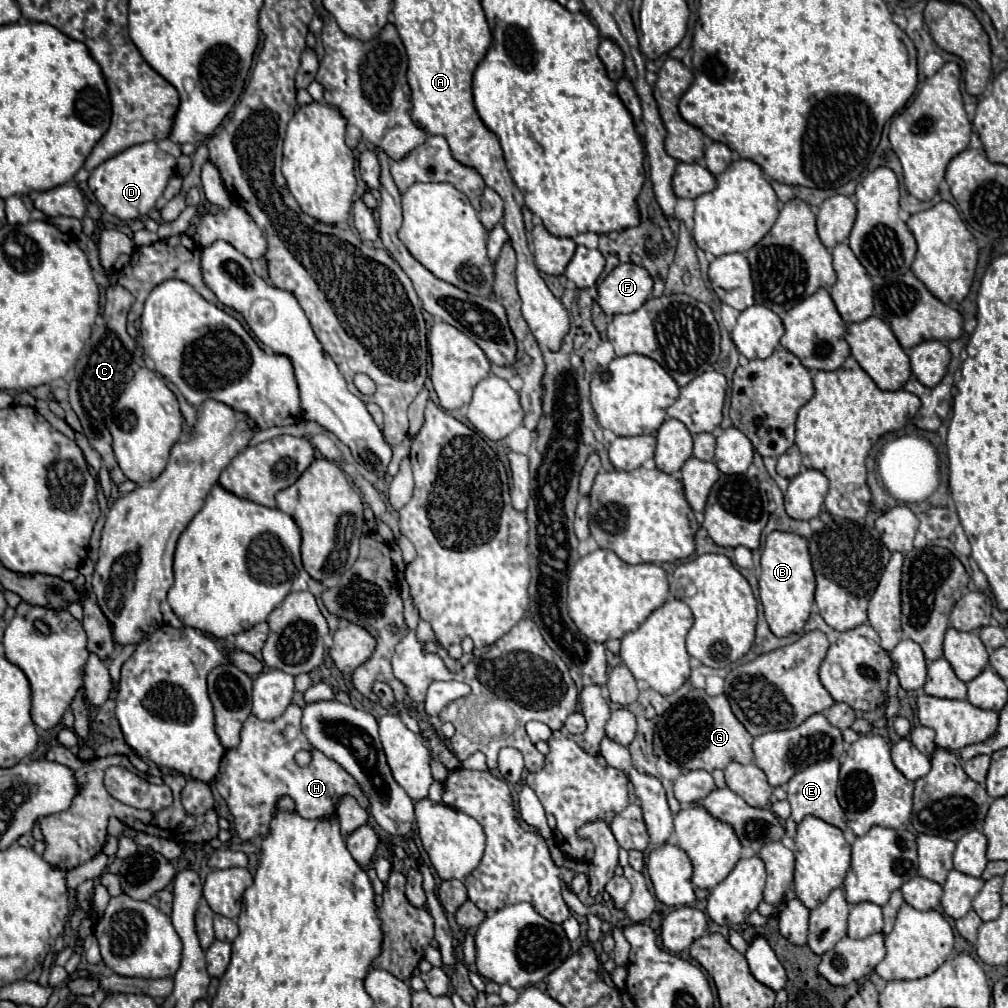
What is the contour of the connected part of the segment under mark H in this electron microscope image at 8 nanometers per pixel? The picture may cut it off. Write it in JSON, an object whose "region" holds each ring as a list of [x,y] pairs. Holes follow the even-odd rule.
{"region":[[[288,705],[288,709],[274,721],[260,721],[250,715],[242,725],[238,747],[226,749],[222,757],[214,787],[234,815],[234,829],[242,841],[268,835],[276,801],[284,795],[290,795],[296,801],[296,811],[306,819],[330,817],[344,795],[356,797],[364,809],[370,805],[350,773],[308,745],[308,739],[300,731],[300,717],[302,709],[298,705]],[[300,749],[308,749],[312,753],[312,761],[306,767],[300,767],[294,761],[294,753]]]}

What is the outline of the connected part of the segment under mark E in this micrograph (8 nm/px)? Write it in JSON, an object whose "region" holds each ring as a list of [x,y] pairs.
{"region":[[[826,759],[820,763],[814,763],[806,769],[802,769],[800,773],[796,773],[788,785],[786,785],[786,793],[788,793],[788,803],[792,807],[792,819],[796,823],[800,823],[806,815],[814,815],[830,825],[836,825],[840,829],[846,829],[846,819],[844,819],[844,811],[838,805],[836,799],[836,783],[838,783],[838,769],[840,763],[838,759]]]}

